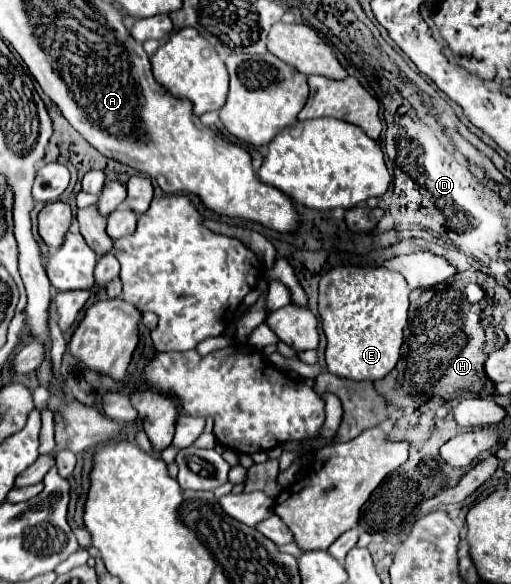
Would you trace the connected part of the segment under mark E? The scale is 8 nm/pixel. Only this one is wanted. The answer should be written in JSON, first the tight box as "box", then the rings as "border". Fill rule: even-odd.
{"box":[319,266,409,380],"border":[[[337,266],[323,274],[319,282],[319,316],[321,326],[327,336],[327,370],[331,374],[351,378],[351,380],[379,380],[393,370],[399,360],[401,344],[403,344],[403,328],[407,326],[407,310],[409,310],[409,284],[399,272],[387,270],[383,266],[377,268],[361,268],[361,266]]]}

